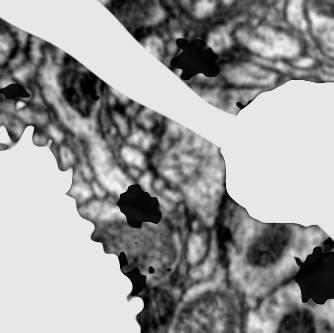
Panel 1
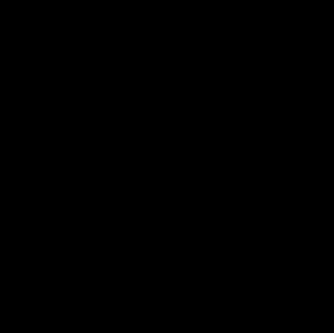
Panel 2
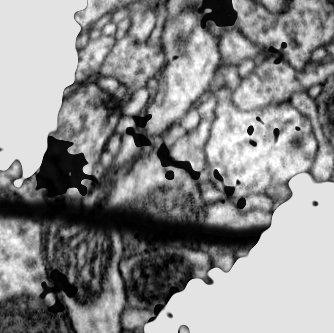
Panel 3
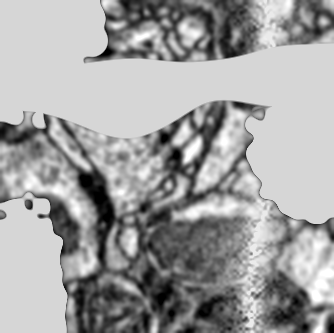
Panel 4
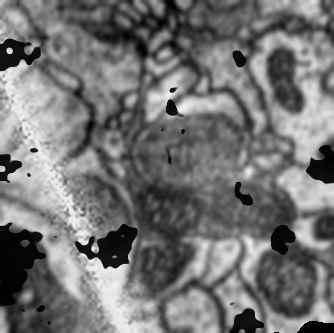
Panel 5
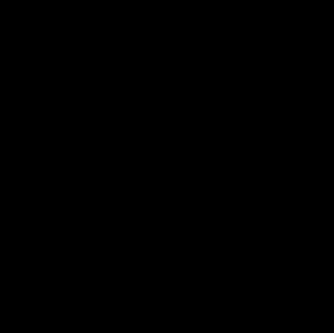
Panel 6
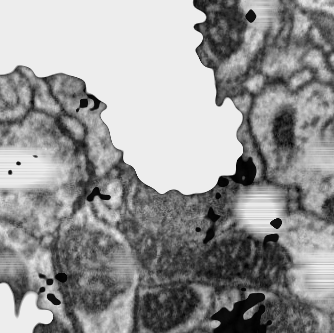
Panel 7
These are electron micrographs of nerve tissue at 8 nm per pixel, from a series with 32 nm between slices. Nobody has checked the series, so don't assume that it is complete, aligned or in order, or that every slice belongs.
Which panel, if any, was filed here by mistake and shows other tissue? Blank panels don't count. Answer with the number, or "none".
none

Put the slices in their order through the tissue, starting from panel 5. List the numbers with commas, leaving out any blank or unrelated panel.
5, 7, 1, 4, 3

